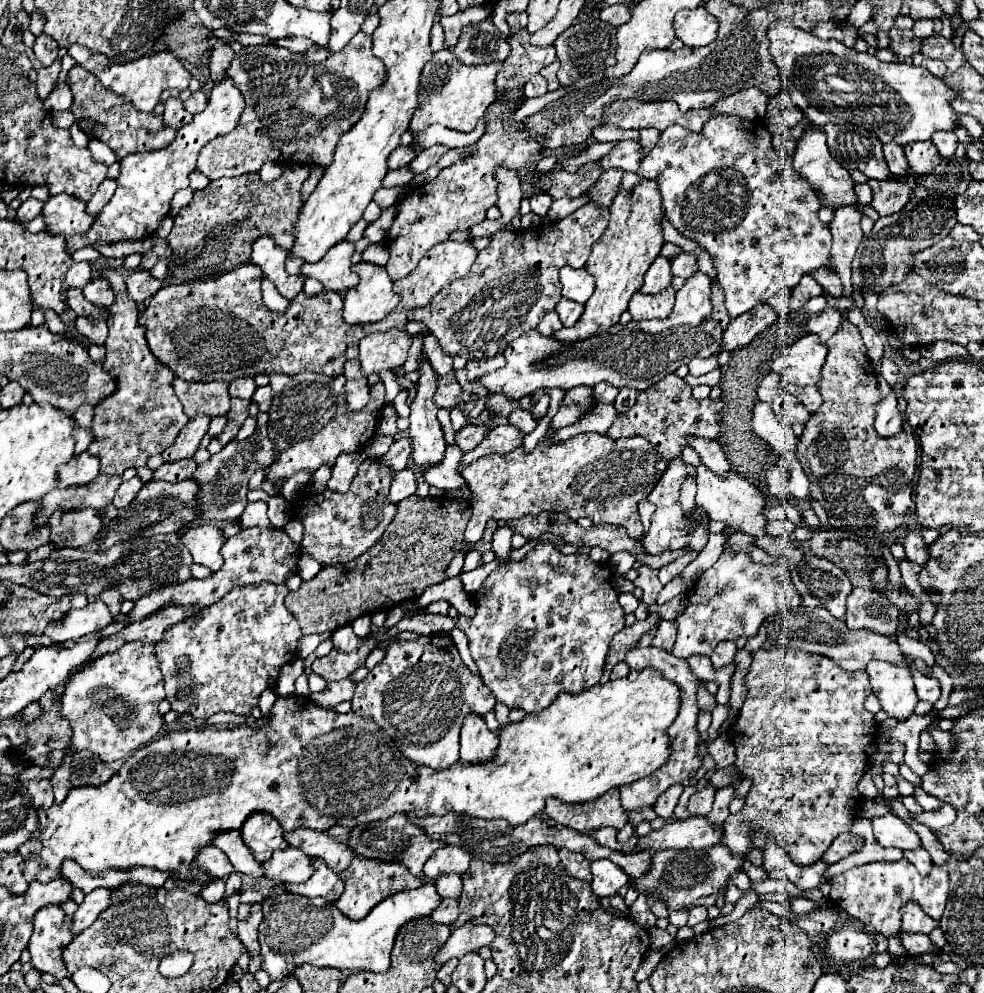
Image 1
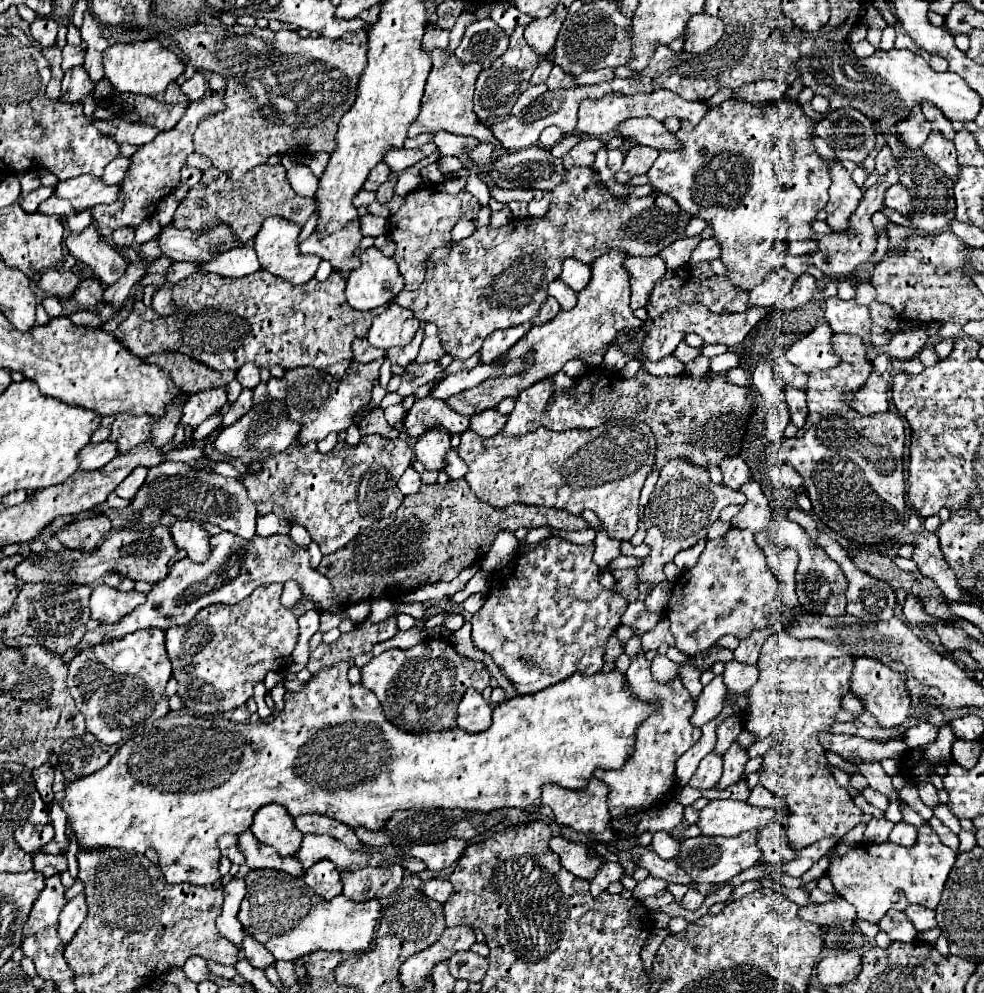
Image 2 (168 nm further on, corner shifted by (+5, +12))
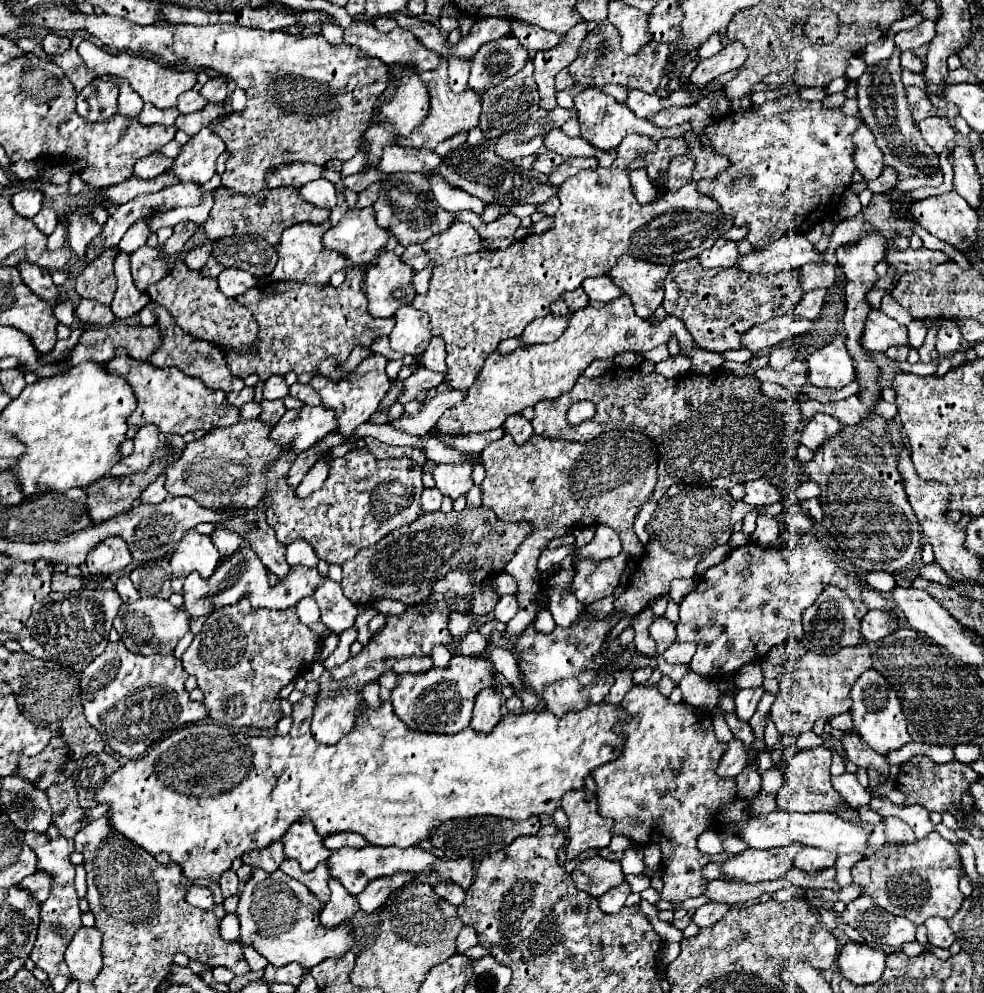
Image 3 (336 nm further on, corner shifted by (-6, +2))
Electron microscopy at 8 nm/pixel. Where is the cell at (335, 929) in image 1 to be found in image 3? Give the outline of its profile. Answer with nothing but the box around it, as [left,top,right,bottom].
[235,868,355,968]

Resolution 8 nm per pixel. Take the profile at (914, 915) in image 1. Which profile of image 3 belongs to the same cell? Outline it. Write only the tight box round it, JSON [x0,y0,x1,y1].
[927,918,955,948]

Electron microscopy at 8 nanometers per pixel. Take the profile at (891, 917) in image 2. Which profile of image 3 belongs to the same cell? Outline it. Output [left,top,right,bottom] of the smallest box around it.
[841,896,915,946]

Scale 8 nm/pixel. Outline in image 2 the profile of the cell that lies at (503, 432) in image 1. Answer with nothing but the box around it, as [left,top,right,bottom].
[500,368,756,504]

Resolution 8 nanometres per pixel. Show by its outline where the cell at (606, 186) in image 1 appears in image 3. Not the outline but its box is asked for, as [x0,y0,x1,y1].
[661,156,695,190]

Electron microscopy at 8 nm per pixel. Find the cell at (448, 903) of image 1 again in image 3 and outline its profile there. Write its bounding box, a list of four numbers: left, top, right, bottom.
[433,882,465,906]

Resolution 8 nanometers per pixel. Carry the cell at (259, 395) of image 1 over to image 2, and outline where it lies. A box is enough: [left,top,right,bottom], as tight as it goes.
[266,378,286,400]

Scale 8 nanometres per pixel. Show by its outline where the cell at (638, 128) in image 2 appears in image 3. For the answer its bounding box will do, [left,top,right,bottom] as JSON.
[689,146,731,180]

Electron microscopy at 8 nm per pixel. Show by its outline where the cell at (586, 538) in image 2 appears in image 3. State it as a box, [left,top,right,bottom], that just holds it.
[539,546,573,572]

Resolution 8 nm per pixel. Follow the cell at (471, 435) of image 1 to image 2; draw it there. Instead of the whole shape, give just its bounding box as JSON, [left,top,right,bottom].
[468,410,506,438]

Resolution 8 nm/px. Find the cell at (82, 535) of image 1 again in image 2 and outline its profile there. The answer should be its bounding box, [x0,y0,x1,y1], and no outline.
[56,512,112,550]

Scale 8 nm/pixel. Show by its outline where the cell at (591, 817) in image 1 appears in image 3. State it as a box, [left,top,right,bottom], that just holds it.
[561,790,611,860]

